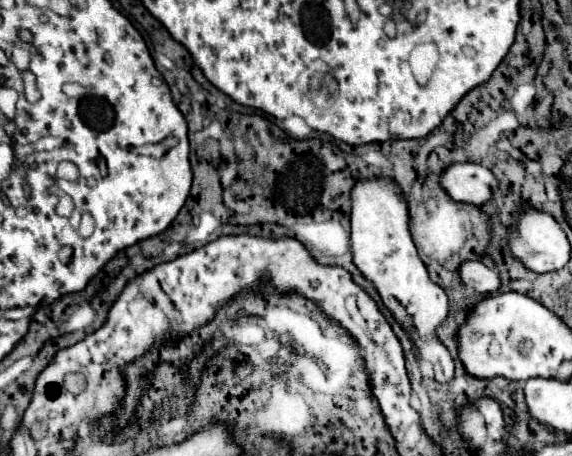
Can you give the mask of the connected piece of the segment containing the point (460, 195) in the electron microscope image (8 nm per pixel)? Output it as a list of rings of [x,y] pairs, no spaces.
[[[453,163],[441,173],[441,187],[451,199],[483,205],[493,197],[493,187],[497,185],[495,175],[477,163]]]

